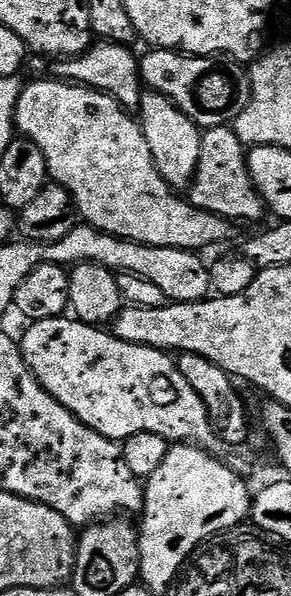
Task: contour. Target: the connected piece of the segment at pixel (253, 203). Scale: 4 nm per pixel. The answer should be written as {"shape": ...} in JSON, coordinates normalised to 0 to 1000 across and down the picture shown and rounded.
{"shape":[[[801,213],[711,215],[694,223],[687,272],[667,305],[646,317],[646,334],[667,347],[742,359],[794,372],[849,369],[873,376],[907,357],[907,344],[852,285],[849,243],[808,225]]]}

